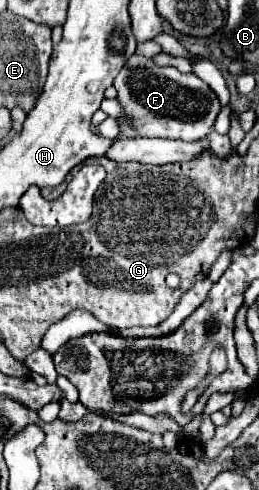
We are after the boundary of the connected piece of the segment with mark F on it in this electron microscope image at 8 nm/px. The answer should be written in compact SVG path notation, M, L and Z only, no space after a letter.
M133 54L129 62L123 66L123 70L117 74L113 86L117 88L117 98L121 106L125 108L125 114L131 120L131 126L135 132L121 132L123 138L135 138L135 136L159 136L159 138L173 138L173 140L183 140L183 142L197 142L203 140L209 130L213 128L213 122L221 110L219 100L215 92L195 74L181 74L173 66L159 66L155 64L153 58Z

